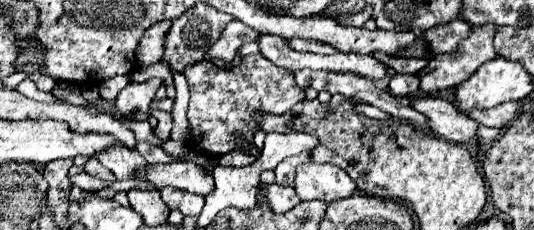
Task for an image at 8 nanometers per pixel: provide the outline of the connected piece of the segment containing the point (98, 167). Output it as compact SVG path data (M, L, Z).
M90 157L88 163L84 165L84 171L88 175L94 175L94 177L100 177L102 181L108 181L108 185L112 185L116 181L116 177L112 177L112 173L108 173L108 169L104 169L104 165L96 159L96 157Z

